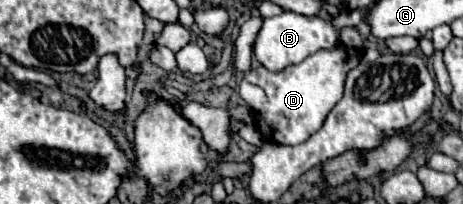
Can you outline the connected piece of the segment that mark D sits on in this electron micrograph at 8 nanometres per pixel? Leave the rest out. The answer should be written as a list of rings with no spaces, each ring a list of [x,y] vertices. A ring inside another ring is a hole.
[[[340,44],[334,50],[320,50],[308,56],[304,62],[284,68],[282,72],[270,72],[264,66],[248,70],[240,80],[238,90],[240,96],[250,104],[260,132],[275,132],[275,142],[294,146],[306,142],[306,138],[310,138],[310,134],[322,126],[326,114],[334,108],[338,98],[342,98],[346,74],[354,66],[358,66],[358,52]]]

